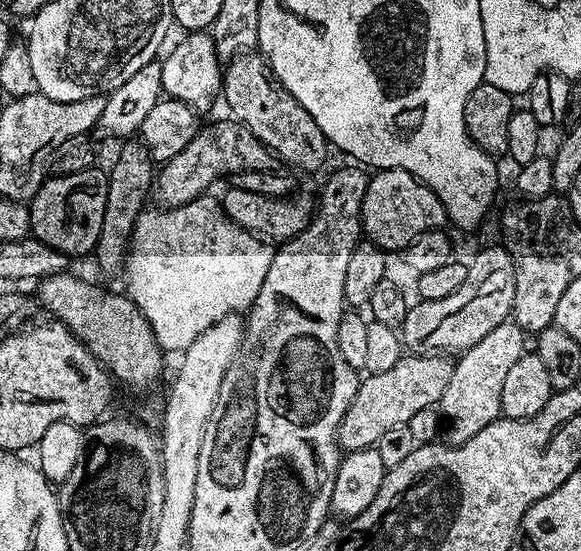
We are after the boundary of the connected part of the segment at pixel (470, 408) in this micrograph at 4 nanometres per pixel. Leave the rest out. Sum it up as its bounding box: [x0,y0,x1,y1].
[438,321,526,444]

